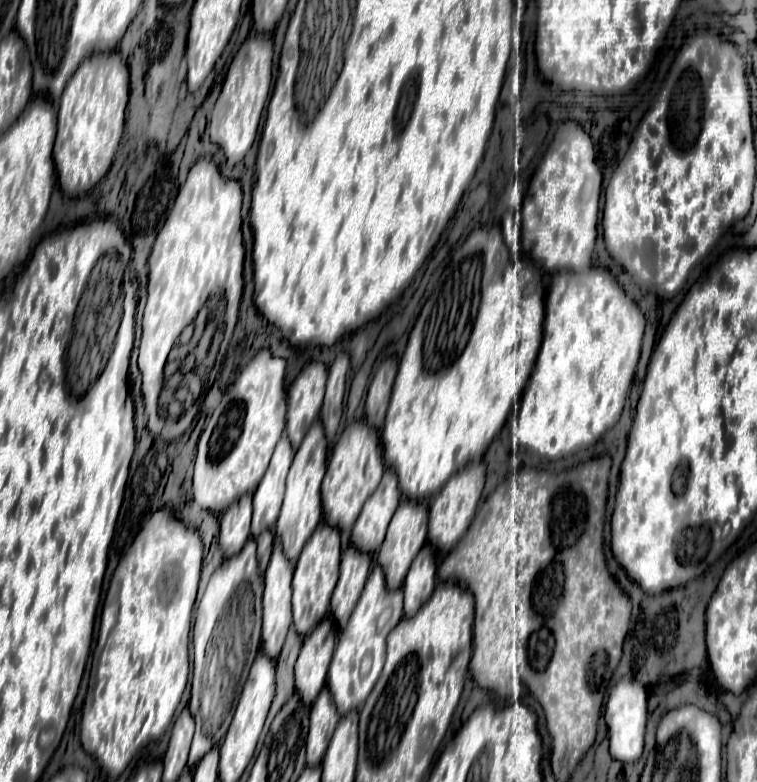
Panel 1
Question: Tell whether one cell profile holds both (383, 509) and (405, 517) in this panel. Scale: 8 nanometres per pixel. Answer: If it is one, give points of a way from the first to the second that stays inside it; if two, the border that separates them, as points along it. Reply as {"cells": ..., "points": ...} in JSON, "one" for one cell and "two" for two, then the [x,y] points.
{"cells":"two","points":[[375,556],[385,540],[389,523],[392,521],[393,515],[396,513],[397,507],[402,500]]}

